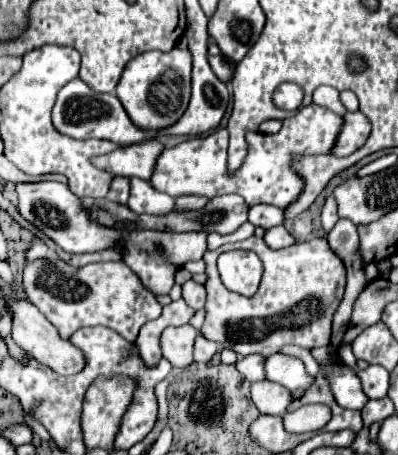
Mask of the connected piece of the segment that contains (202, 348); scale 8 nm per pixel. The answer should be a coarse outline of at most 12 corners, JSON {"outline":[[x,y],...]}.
{"outline":[[196,338],[194,362],[208,364],[218,352],[216,342]]}

